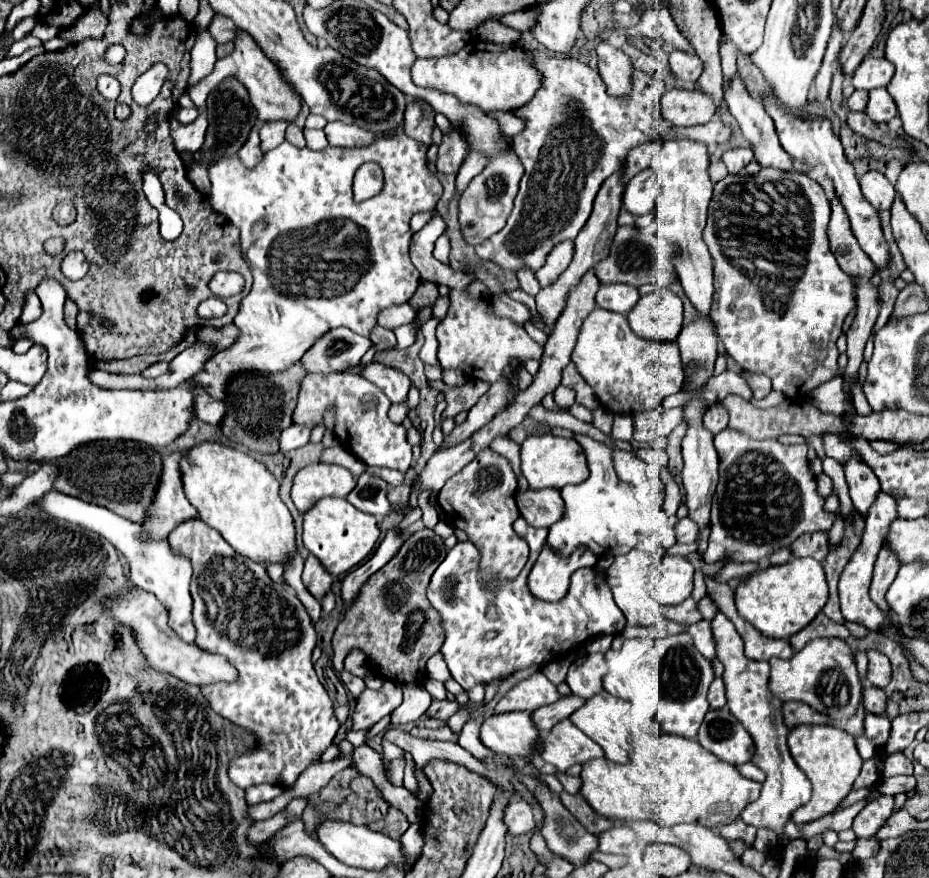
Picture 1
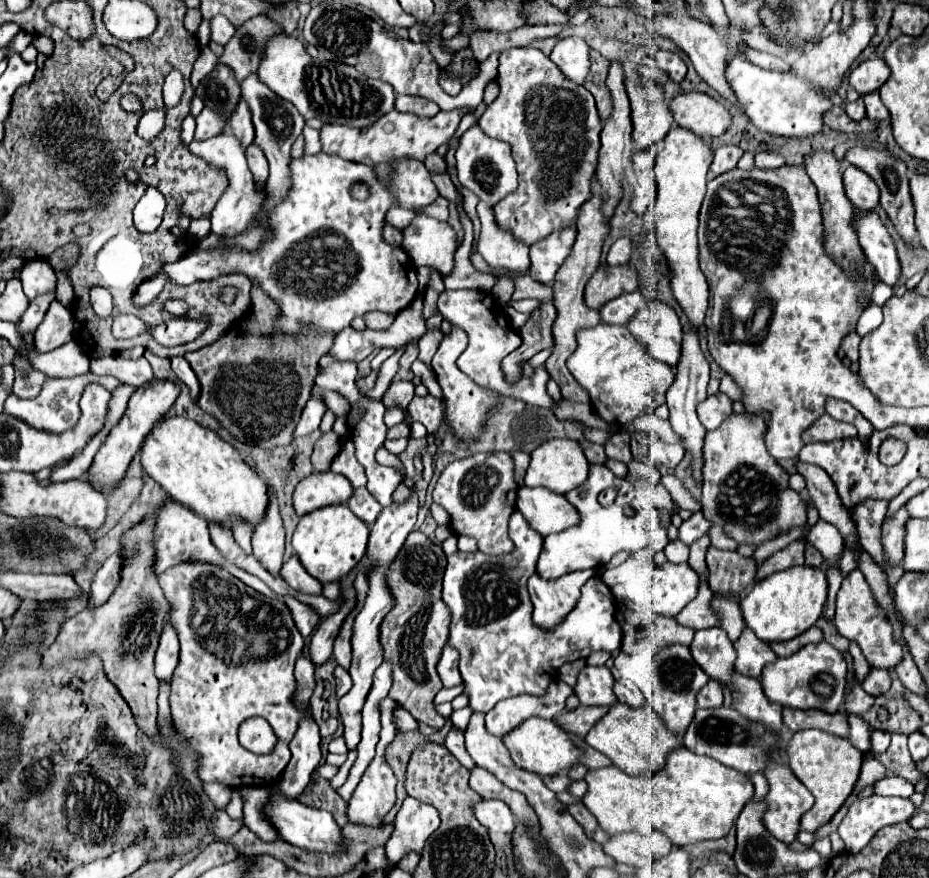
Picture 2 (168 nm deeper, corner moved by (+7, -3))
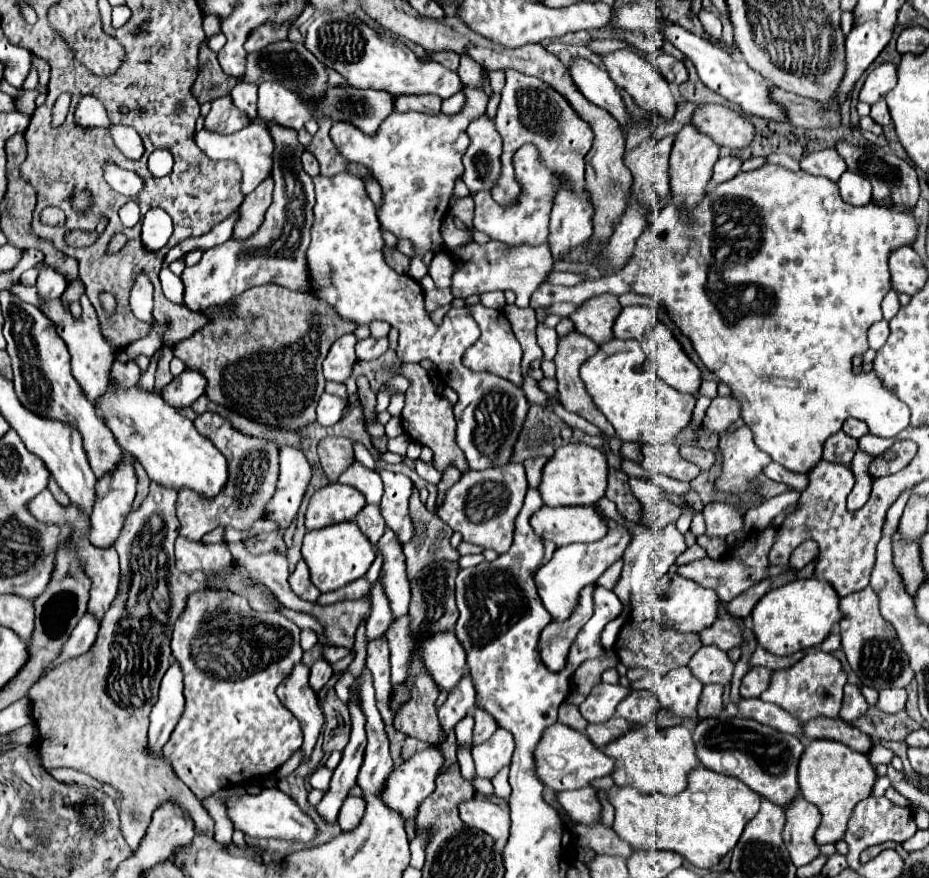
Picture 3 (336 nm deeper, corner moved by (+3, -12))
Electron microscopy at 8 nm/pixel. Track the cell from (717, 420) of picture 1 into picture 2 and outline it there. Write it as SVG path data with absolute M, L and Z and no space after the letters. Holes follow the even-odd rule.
M719 392L715 396L709 396L705 402L701 402L697 406L697 414L699 414L699 420L703 422L703 426L707 430L715 430L729 414L731 414L731 400L727 394Z

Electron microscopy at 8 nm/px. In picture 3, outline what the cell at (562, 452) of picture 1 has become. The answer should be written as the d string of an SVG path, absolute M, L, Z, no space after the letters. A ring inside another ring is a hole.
M569 443L555 451L555 455L549 459L549 463L543 469L541 479L541 497L547 507L565 507L565 505L595 505L601 497L605 497L607 489L607 475L609 465L607 457L587 445L587 443Z

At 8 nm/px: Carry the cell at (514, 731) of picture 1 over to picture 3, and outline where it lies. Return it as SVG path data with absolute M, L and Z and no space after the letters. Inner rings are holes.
M555 723L545 731L545 737L535 749L535 765L537 777L541 777L543 785L559 793L565 789L581 789L597 777L611 775L615 769L615 759L607 757L599 747L595 747L585 733L579 733L563 723Z

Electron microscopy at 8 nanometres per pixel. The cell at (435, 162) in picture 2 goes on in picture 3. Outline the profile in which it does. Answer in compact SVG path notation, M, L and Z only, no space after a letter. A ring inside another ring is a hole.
M465 197L465 199L451 199L451 205L449 205L449 211L451 215L455 215L457 219L461 219L469 229L473 227L473 197Z

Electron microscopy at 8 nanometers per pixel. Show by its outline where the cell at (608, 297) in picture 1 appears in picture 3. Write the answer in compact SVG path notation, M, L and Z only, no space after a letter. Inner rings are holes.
M631 305L619 313L613 325L613 333L617 339L641 339L645 331L653 329L655 323L657 315L653 309L645 305Z

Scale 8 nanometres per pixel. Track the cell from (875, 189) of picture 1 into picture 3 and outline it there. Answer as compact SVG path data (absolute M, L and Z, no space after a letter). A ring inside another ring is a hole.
M845 171L839 181L839 191L843 201L851 203L851 205L867 205L871 201L871 185L865 177L853 173L853 171Z

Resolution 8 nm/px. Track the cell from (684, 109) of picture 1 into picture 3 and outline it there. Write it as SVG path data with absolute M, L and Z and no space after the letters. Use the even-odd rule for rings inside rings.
M701 105L693 115L693 125L729 149L743 149L755 137L753 123L725 105Z

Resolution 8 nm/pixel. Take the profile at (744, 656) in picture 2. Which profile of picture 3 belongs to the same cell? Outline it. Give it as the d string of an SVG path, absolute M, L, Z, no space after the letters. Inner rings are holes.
M749 669L749 673L741 681L741 697L759 697L771 681L771 671L769 669Z

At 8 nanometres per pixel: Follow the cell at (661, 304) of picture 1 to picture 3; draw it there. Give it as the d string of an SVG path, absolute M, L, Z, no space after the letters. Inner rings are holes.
M657 323L655 329L645 333L645 351L661 381L687 395L699 393L701 371L683 353L681 345L663 323Z

